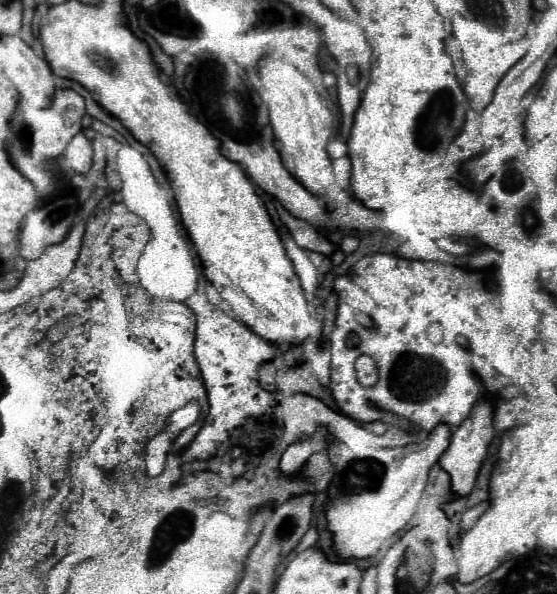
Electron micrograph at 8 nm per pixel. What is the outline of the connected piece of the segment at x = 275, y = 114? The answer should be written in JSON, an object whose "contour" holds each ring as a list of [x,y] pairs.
{"contour":[[[275,52],[265,54],[257,62],[257,76],[261,80],[261,88],[257,92],[269,110],[273,144],[281,156],[285,170],[295,180],[299,180],[311,194],[319,198],[329,198],[329,188],[335,182],[333,164],[327,154],[327,144],[333,132],[333,118],[329,108],[317,94],[313,82],[293,64],[283,62],[283,58],[277,56]]]}

